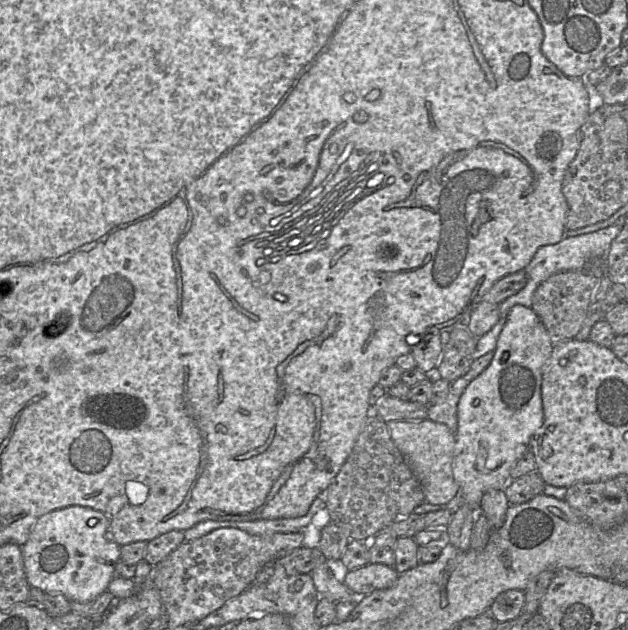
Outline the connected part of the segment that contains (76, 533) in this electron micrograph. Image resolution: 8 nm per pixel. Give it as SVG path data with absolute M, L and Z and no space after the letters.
M69 506L54 510L39 517L32 527L29 538L27 539L26 543L21 547L23 564L29 585L31 587L42 590L44 593L60 593L70 601L90 601L101 595L103 592L107 591L109 583L116 576L115 567L118 561L120 561L121 552L121 546L119 546L116 542L109 538L109 527L110 524L108 522L108 519L106 519L103 513L88 507Z

